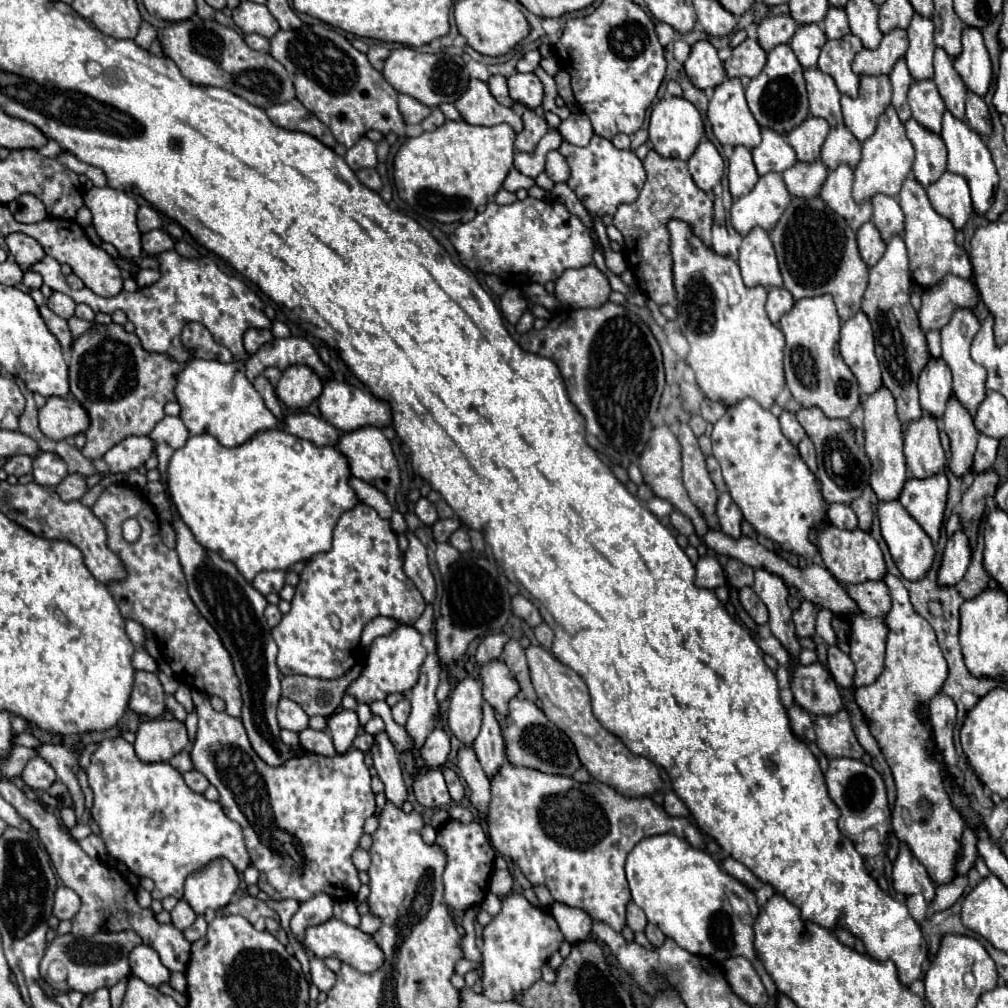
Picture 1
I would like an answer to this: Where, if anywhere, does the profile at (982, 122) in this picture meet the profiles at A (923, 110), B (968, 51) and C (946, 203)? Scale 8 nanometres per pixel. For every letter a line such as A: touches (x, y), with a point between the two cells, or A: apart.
A: apart
B: touches (975, 93)
C: apart

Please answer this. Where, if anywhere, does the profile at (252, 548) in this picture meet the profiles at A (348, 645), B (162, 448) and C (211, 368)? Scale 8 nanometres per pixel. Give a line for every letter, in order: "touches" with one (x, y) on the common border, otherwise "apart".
A: touches (332, 533)
B: touches (172, 455)
C: touches (237, 445)

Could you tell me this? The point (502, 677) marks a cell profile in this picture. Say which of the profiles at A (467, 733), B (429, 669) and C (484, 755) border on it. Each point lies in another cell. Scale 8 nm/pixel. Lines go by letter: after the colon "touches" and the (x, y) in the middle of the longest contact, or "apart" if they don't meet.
A: touches (481, 691)
B: apart
C: touches (492, 707)

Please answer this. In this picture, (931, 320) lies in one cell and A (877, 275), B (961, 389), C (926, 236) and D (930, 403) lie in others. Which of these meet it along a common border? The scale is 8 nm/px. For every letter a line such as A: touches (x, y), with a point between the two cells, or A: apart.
A: touches (919, 324)
B: touches (952, 314)
C: touches (944, 275)
D: apart

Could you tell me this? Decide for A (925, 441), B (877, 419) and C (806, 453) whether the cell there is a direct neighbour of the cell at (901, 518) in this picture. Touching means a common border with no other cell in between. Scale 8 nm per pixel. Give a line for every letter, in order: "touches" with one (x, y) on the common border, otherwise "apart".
A: apart
B: touches (888, 500)
C: apart

